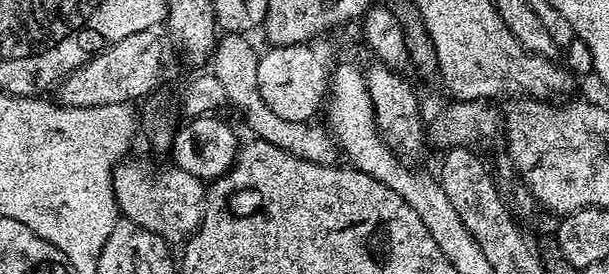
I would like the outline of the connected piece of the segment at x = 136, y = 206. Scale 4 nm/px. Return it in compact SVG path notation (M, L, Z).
M131 160L120 161L112 175L112 189L120 214L126 220L145 227L145 231L161 235L169 243L186 242L198 231L203 218L207 194L205 182L200 177L189 175L189 171L168 167L164 173L155 173L149 162Z

